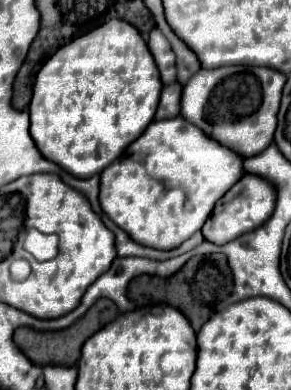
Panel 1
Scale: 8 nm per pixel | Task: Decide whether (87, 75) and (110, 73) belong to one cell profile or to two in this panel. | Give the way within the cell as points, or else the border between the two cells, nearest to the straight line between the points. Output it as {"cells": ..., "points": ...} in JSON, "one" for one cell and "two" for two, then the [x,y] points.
{"cells":"one","points":[[86,74],[96,64]]}

